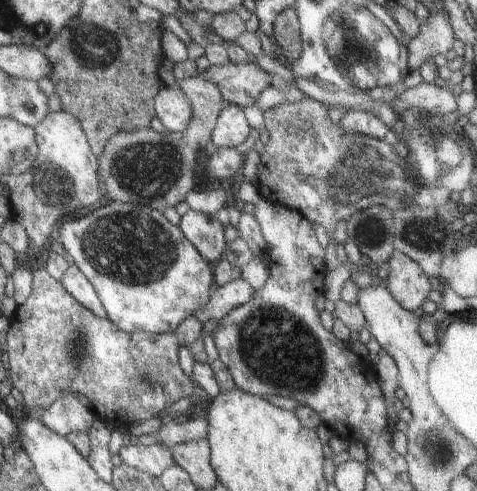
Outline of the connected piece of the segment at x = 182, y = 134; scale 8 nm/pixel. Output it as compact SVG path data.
M201 74L182 79L178 84L191 104L192 118L188 126L178 132L157 132L152 127L138 128L134 132L120 129L110 136L97 157L98 184L104 192L104 202L141 204L164 212L201 187L196 170L199 152L210 143L218 115L229 102L222 98L220 89Z

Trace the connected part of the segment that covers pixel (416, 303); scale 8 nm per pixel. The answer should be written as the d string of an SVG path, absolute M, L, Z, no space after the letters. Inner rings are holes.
M400 250L392 253L388 264L390 265L390 272L386 278L388 292L402 308L413 312L426 302L432 290L429 277L420 268L420 264L416 264Z

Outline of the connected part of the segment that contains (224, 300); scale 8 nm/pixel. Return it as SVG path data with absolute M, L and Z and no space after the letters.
M242 277L231 280L222 286L215 286L206 304L196 311L193 316L202 324L210 320L219 321L230 310L248 302L254 294L252 287Z

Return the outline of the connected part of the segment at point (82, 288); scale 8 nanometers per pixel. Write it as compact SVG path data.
M72 264L61 278L62 286L76 302L85 306L94 316L106 318L107 314L101 300L98 298L92 283Z

